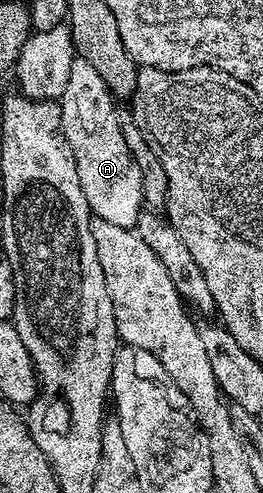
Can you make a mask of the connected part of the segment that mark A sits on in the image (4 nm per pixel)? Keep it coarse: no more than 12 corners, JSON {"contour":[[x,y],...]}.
{"contour":[[90,62],[58,98],[95,219],[135,229],[142,174]]}

